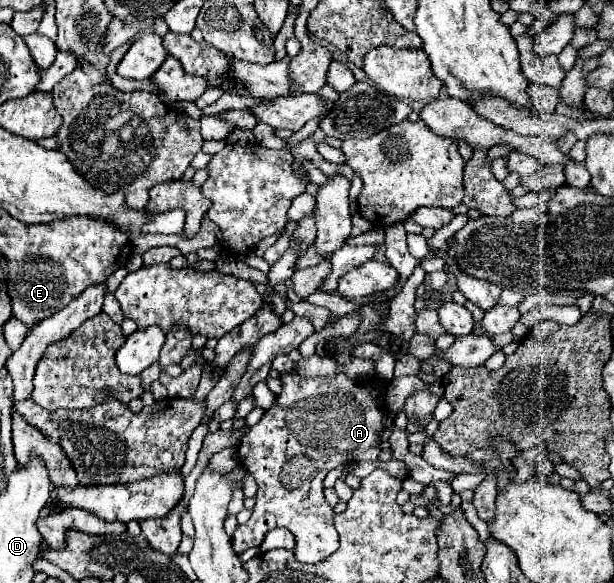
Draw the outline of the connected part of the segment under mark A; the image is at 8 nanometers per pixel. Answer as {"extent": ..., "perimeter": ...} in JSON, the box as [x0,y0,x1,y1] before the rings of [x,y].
{"extent":[233,373,407,563],"perimeter":[[[337,373],[337,375],[331,375],[331,377],[315,377],[315,379],[299,379],[299,377],[281,377],[281,383],[283,383],[283,393],[275,399],[275,405],[265,411],[265,415],[261,417],[261,421],[253,427],[249,427],[249,431],[245,433],[245,437],[241,439],[239,443],[239,449],[237,449],[237,457],[241,461],[241,465],[245,465],[245,469],[255,477],[257,481],[257,503],[253,507],[253,513],[249,517],[249,521],[245,525],[237,525],[237,531],[233,535],[233,549],[235,553],[243,553],[245,549],[249,547],[259,547],[265,539],[265,535],[271,531],[271,529],[277,529],[277,527],[285,527],[289,531],[293,531],[295,539],[297,539],[297,545],[295,545],[295,559],[303,561],[303,563],[319,563],[323,559],[327,559],[339,545],[337,541],[337,531],[333,527],[333,509],[325,501],[323,494],[323,479],[325,475],[333,469],[333,467],[339,467],[339,465],[349,465],[349,463],[375,463],[377,469],[383,469],[383,471],[389,471],[389,475],[395,475],[397,479],[407,479],[407,465],[403,461],[389,461],[389,463],[383,463],[379,461],[379,451],[381,451],[381,433],[383,433],[383,385],[381,381],[377,381],[375,377],[371,379],[365,379],[365,381],[355,381],[351,379],[349,375],[345,373]]]}

